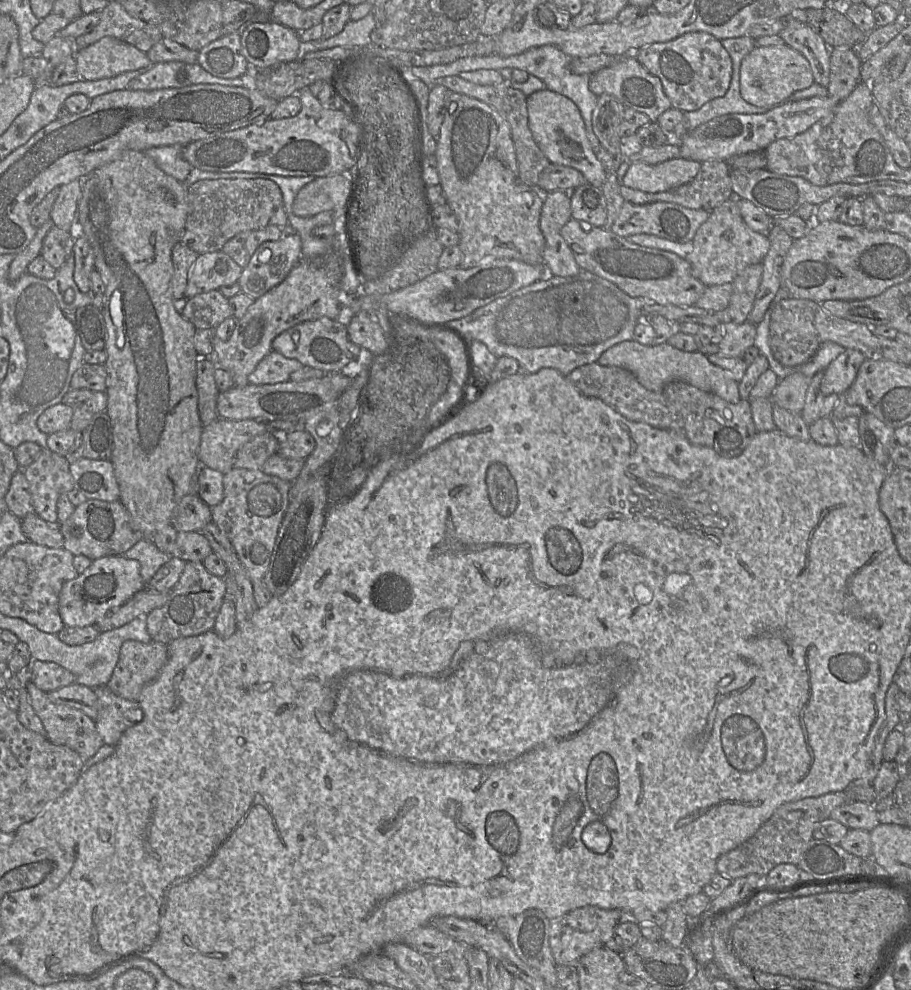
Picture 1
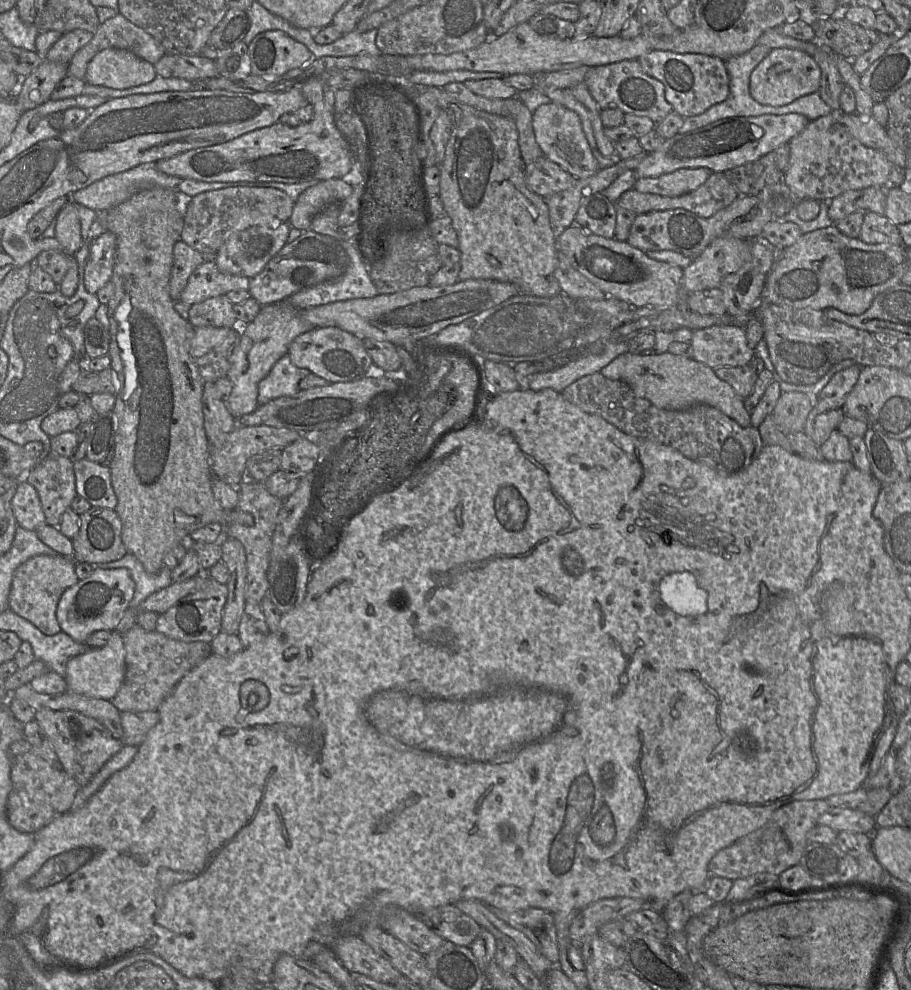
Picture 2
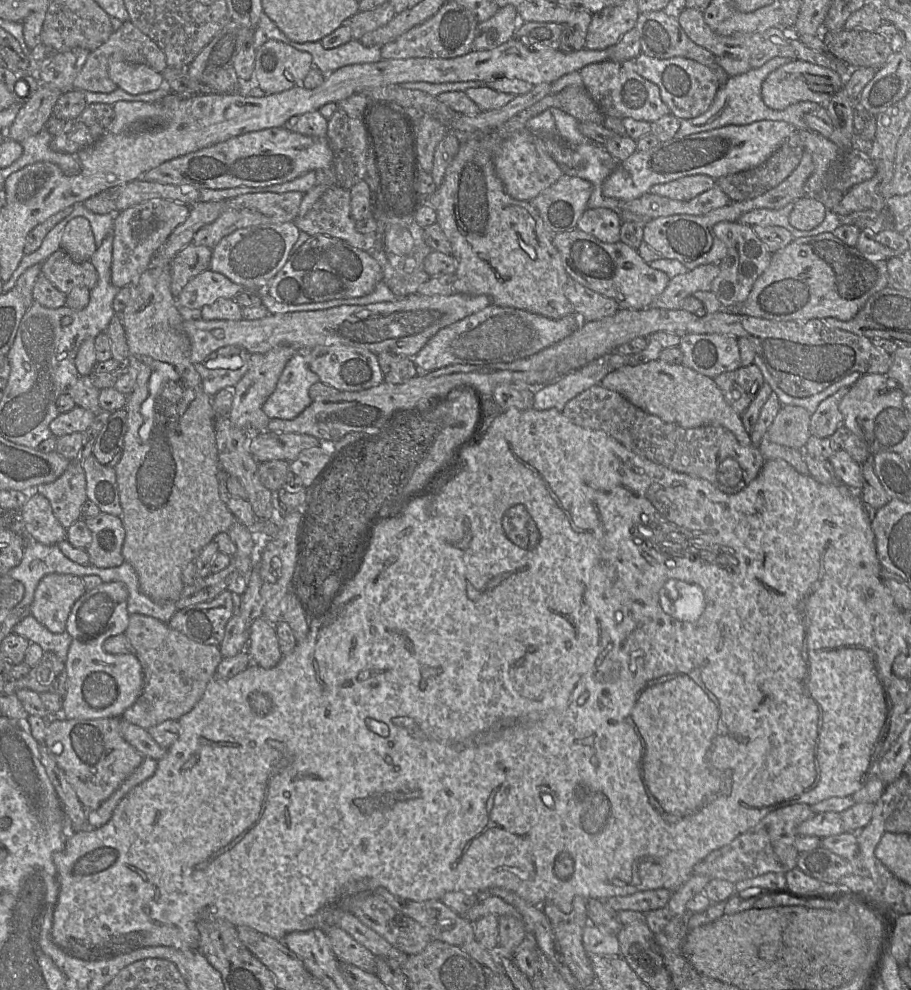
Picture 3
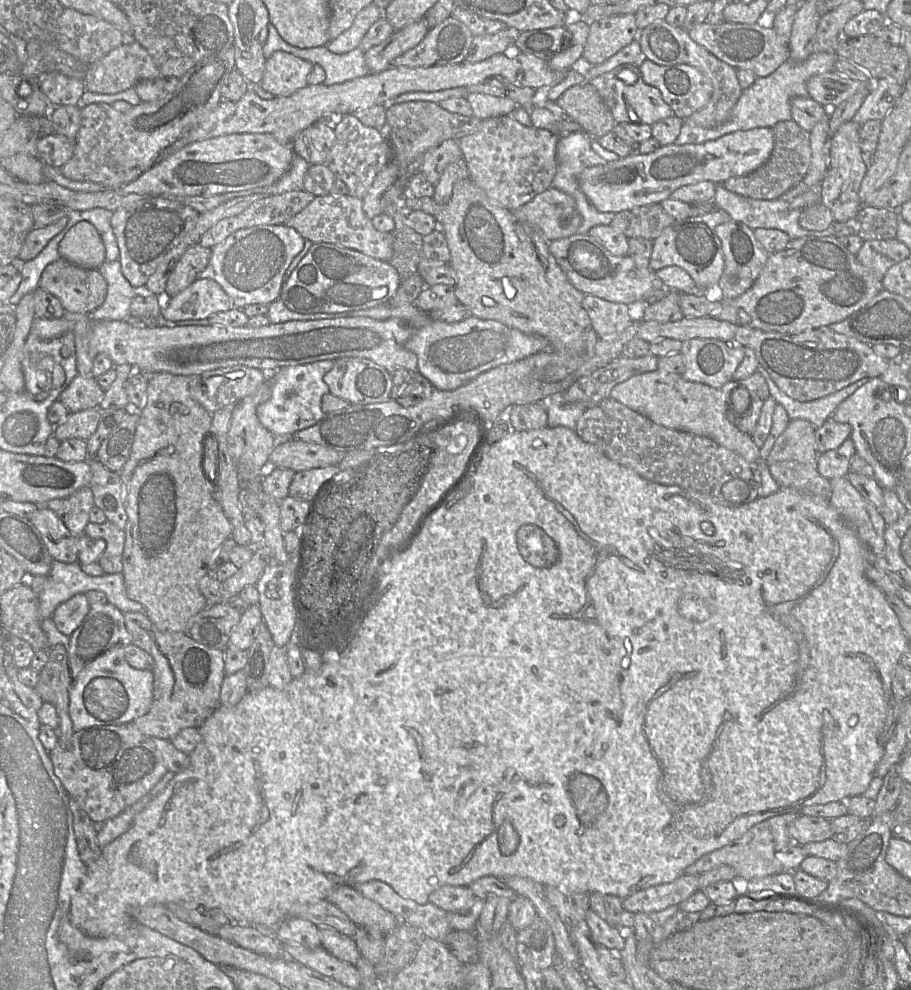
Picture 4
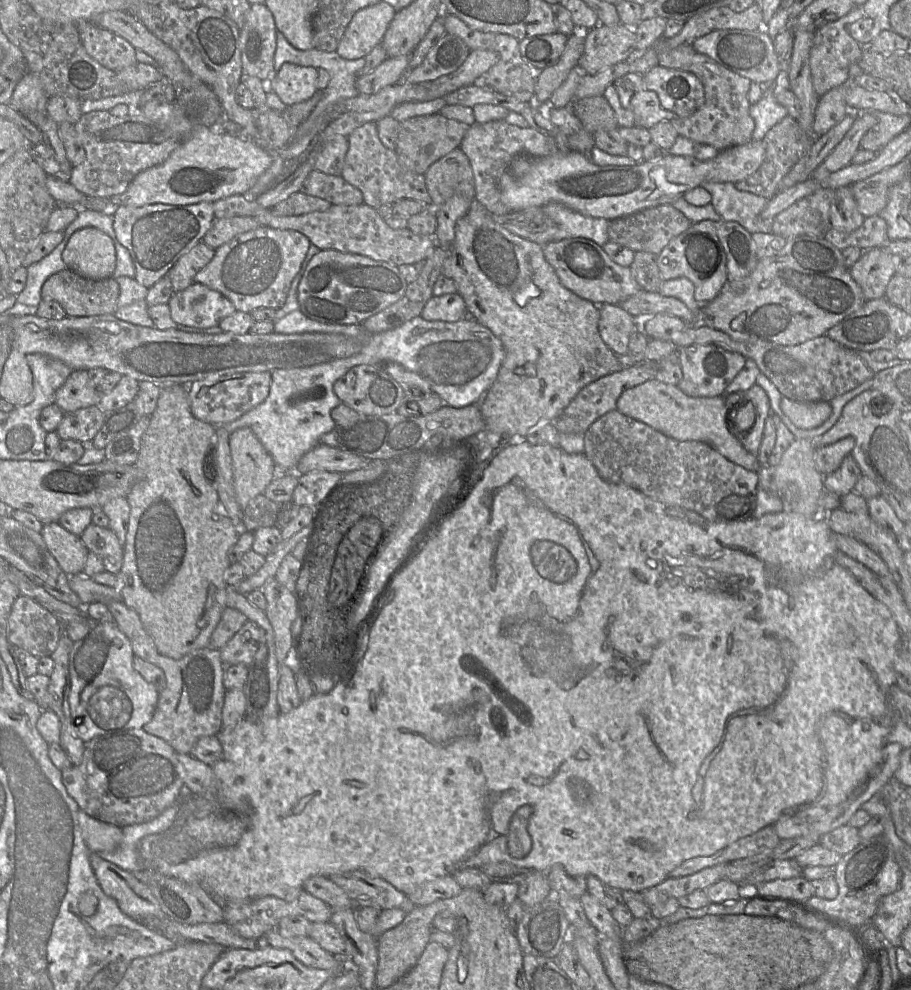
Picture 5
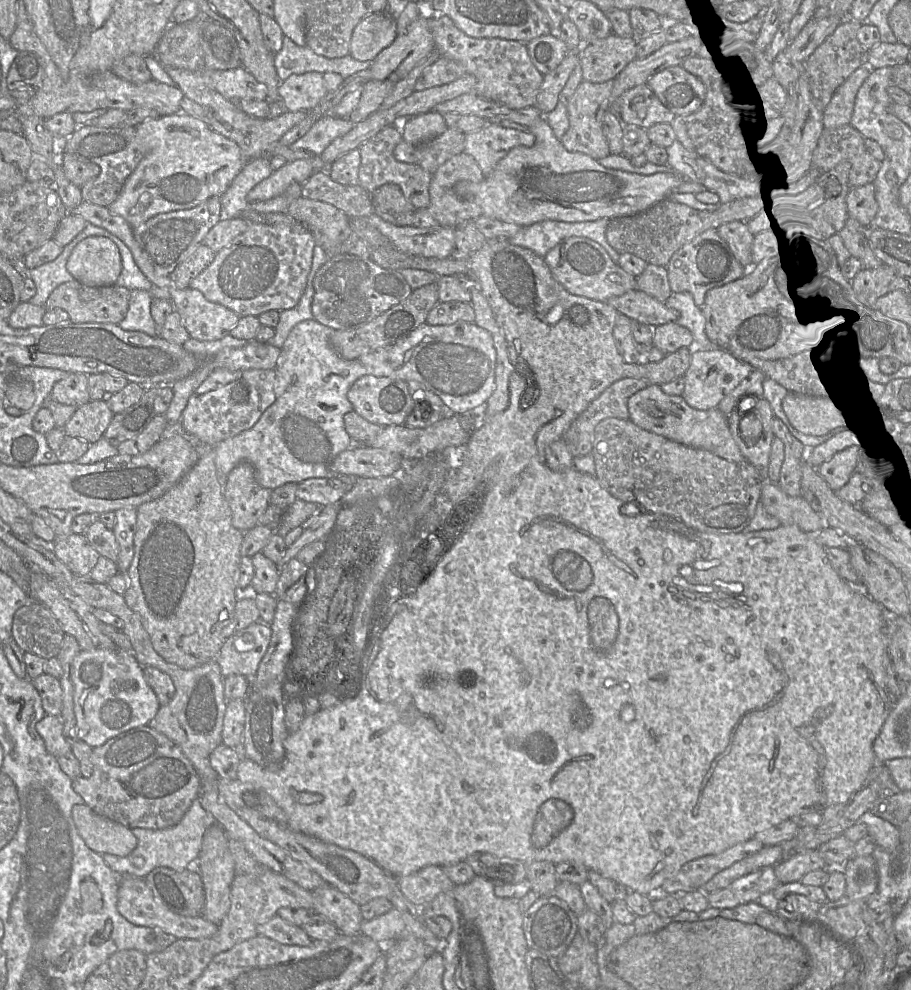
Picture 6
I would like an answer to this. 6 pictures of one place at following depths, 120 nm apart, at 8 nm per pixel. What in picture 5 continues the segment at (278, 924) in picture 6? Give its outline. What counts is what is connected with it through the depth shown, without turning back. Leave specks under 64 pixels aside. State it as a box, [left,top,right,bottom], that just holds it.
[263,928,342,970]

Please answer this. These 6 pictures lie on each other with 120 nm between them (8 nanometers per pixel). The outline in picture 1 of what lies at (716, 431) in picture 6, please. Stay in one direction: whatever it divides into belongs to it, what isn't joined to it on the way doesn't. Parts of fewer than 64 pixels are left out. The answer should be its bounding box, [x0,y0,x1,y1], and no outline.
[597,340,741,403]

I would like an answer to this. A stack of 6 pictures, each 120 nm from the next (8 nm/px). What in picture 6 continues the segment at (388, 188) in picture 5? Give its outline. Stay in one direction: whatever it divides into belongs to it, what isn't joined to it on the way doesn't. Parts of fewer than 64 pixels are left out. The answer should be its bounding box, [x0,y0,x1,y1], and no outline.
[358,124,432,210]

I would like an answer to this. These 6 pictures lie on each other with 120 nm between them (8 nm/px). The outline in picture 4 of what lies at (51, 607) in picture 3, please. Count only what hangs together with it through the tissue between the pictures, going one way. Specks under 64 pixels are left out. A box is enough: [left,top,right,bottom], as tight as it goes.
[51,593,90,636]

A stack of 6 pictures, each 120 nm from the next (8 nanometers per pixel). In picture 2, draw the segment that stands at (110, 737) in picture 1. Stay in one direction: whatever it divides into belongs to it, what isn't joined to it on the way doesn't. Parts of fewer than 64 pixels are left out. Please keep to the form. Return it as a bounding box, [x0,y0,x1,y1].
[120,711,159,746]

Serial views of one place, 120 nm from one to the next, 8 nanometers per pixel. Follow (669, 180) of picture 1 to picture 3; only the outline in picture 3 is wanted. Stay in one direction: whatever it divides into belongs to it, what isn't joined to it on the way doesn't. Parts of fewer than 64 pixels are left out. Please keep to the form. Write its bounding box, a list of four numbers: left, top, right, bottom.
[650,175,716,201]

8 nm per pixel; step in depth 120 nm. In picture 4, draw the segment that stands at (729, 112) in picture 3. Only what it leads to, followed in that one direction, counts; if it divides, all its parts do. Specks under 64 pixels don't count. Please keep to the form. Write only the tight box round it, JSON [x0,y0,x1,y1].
[674,52,837,144]

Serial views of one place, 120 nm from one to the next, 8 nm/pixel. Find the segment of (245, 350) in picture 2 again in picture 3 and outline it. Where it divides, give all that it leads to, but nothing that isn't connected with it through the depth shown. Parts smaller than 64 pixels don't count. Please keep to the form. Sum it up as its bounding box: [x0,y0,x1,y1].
[229,345,297,435]

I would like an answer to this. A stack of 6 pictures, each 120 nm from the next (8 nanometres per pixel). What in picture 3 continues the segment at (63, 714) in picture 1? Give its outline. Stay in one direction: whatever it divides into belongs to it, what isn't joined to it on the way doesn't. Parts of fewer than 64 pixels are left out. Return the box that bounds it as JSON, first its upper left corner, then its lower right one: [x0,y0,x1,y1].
[44,716,145,811]

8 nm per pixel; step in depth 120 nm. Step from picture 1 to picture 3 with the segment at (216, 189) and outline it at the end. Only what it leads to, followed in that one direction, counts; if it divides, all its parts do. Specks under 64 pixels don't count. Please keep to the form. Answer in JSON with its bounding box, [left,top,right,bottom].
[192,191,304,249]

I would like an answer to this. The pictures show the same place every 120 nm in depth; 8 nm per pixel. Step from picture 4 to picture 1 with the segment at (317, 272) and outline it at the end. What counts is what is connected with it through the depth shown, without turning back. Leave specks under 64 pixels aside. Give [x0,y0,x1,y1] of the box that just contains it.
[238,233,302,299]

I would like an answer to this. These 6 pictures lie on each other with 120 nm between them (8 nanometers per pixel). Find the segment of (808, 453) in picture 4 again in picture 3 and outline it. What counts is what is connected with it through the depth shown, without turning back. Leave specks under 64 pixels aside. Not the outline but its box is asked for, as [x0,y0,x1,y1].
[768,406,811,450]

